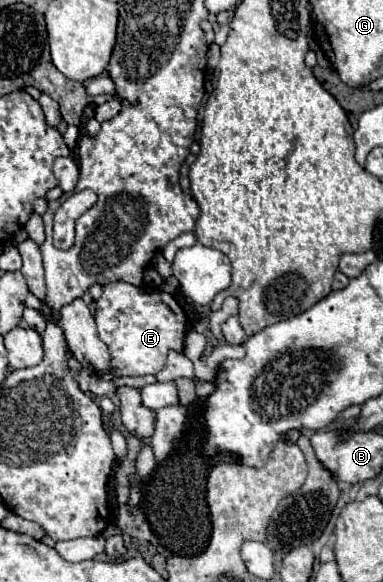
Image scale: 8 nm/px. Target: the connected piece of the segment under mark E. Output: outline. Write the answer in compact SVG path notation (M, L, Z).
M108 282L96 300L94 312L98 336L108 346L118 376L156 374L166 364L168 352L184 350L186 314L178 302L164 290L146 290L128 282Z

